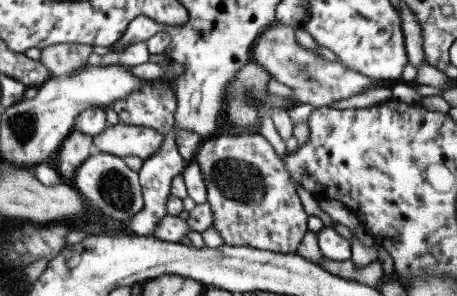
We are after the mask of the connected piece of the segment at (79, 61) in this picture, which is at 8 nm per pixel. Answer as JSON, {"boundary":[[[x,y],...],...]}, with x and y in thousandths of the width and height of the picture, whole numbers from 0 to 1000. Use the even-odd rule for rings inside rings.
{"boundary":[[[133,145],[92,162],[85,199],[107,233],[112,257],[133,257],[147,253],[158,236],[186,223],[199,179],[201,155],[160,145]]]}

